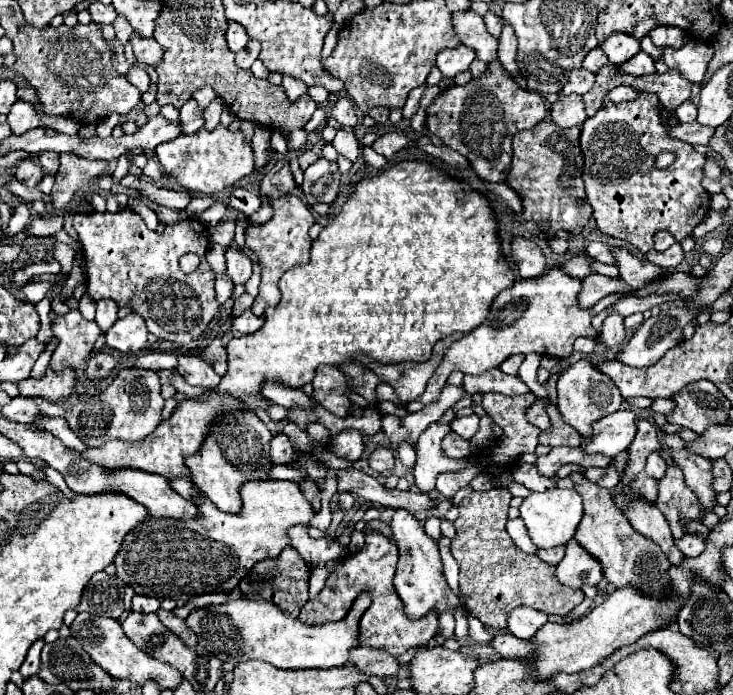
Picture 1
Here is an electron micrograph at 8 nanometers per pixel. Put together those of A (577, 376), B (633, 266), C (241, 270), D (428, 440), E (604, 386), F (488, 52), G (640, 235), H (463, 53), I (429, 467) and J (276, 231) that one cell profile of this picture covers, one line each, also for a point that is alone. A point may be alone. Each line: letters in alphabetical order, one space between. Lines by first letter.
A E
B
C
D I
F
G
H
J

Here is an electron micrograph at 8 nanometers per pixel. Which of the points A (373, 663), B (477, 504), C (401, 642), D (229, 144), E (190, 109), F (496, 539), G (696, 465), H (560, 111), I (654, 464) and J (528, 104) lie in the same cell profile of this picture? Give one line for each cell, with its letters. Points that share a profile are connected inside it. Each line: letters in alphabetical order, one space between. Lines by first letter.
A
B F
C
D
E
G
H
I
J

